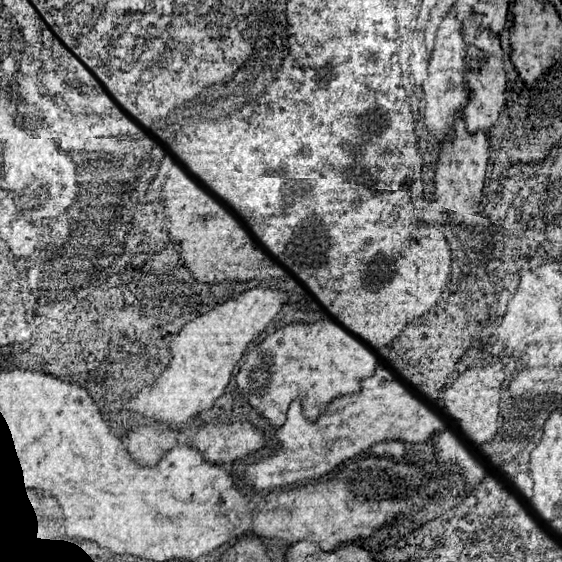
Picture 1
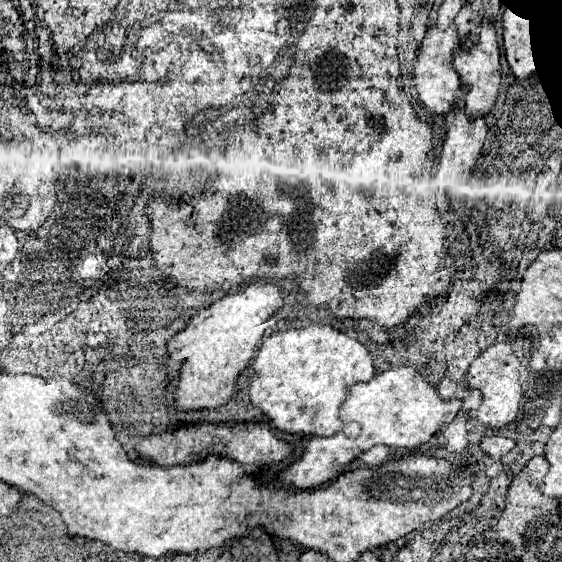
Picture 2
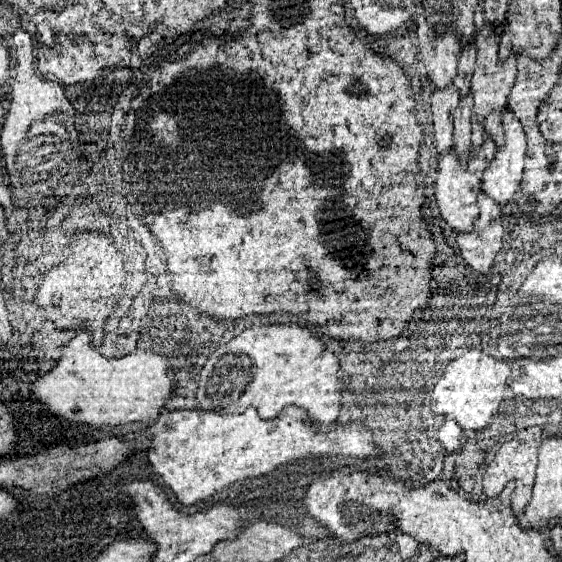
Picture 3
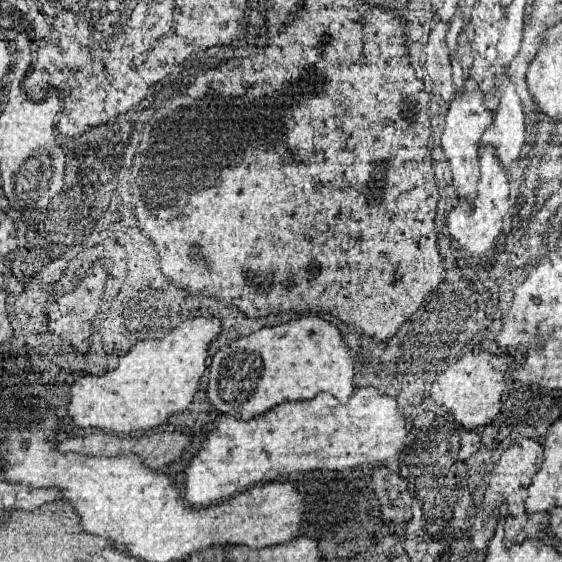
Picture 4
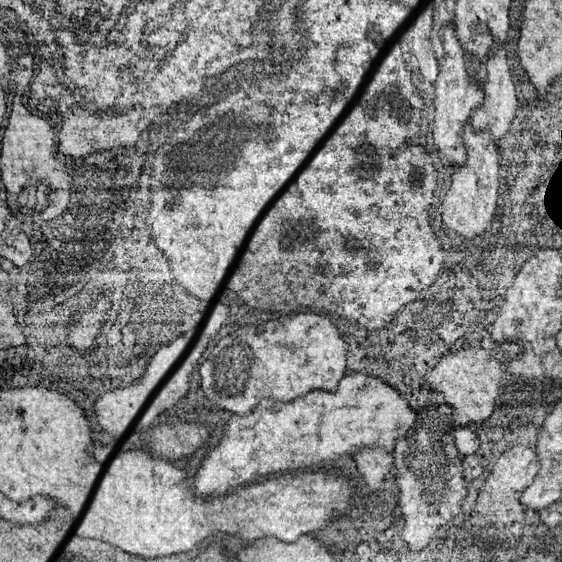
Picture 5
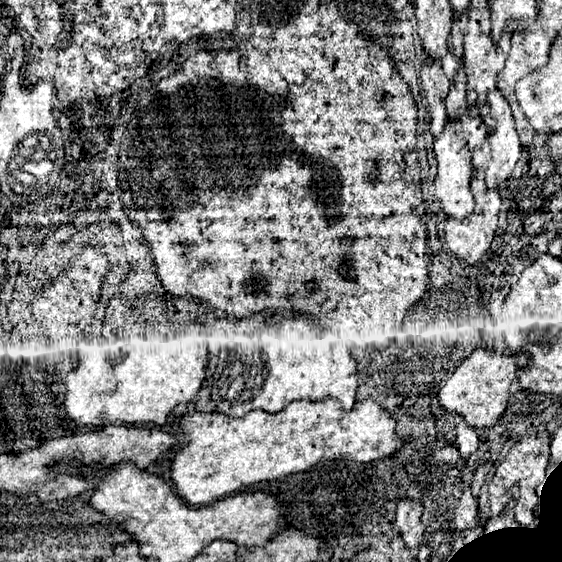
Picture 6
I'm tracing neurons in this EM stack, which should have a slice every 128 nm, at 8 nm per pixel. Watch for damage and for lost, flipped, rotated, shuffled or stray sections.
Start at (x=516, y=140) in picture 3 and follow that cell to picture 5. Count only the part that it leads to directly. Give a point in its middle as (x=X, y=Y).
(x=496, y=115)

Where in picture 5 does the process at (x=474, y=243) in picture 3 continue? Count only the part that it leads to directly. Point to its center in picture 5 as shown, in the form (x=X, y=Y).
(x=471, y=203)

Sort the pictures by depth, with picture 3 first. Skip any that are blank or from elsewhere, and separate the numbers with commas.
3, 6, 4, 5, 1, 2

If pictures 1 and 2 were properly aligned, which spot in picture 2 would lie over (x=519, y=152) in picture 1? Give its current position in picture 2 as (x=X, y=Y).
(x=519, y=153)

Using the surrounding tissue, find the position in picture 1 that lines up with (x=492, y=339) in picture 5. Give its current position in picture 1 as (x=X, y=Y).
(x=492, y=360)

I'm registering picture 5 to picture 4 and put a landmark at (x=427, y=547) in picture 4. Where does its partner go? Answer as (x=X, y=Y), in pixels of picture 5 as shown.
(x=421, y=543)

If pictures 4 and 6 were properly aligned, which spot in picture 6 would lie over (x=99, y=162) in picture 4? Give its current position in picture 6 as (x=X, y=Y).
(x=91, y=163)

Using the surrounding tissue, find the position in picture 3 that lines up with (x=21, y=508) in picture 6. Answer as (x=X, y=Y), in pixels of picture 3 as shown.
(x=13, y=509)

